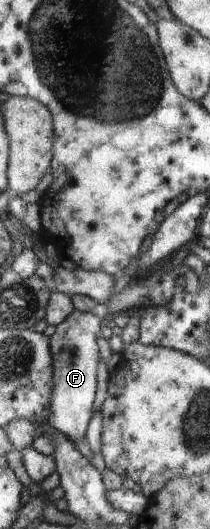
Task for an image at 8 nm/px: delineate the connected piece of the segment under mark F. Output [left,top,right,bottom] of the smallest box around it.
[46,304,109,435]

